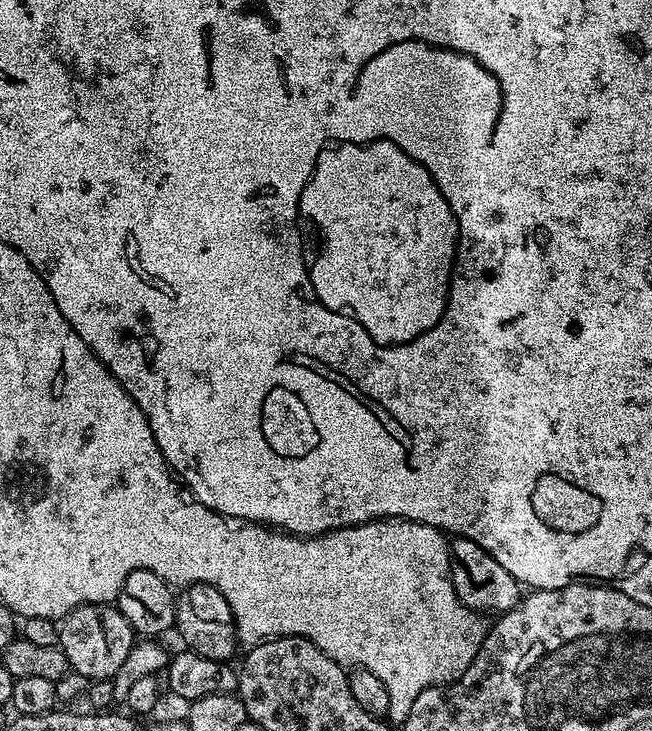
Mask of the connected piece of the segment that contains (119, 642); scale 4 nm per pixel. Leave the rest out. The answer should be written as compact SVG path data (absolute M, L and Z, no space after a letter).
M82 604L59 621L60 643L69 669L93 680L112 680L134 643L130 622L112 604Z

